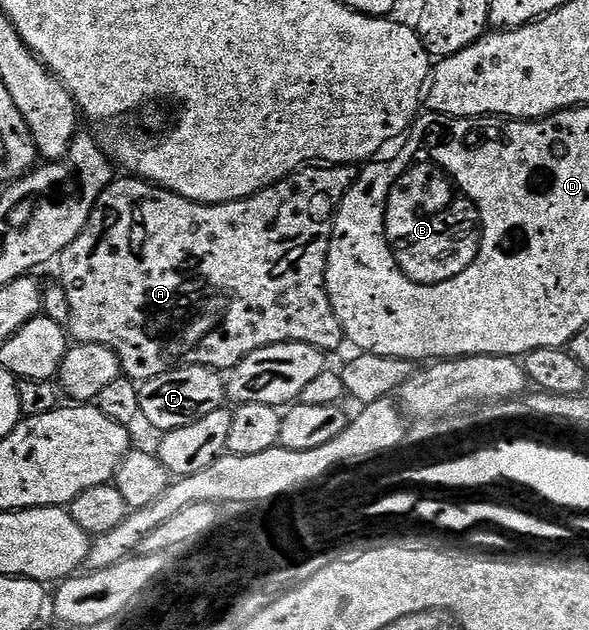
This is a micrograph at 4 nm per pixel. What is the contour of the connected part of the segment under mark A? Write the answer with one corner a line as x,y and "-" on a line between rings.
303,166
280,182
260,190
255,196
223,204
198,204
167,188
160,188
141,178
126,178
107,183
94,203
92,214
80,234
63,250
56,261
62,271
60,283
68,294
71,318
68,332
79,344
108,346
120,358
122,375
135,382
156,378
173,368
186,364
206,364
210,368
229,370
235,368
252,350
276,346
284,342
304,342
322,352
334,354
343,340
342,327
332,310
326,293
326,255
330,249
330,236
334,232
334,215
338,212
344,194
357,178
359,169
354,166

